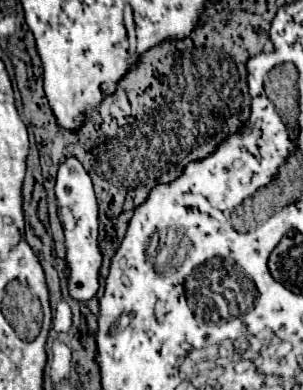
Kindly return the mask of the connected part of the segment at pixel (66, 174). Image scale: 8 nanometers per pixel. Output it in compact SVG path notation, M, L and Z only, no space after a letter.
M68 157L60 163L56 173L56 191L58 219L64 229L66 241L66 267L68 267L68 293L76 301L88 301L98 291L98 269L102 255L98 249L98 203L94 197L90 175L84 171L76 157Z

